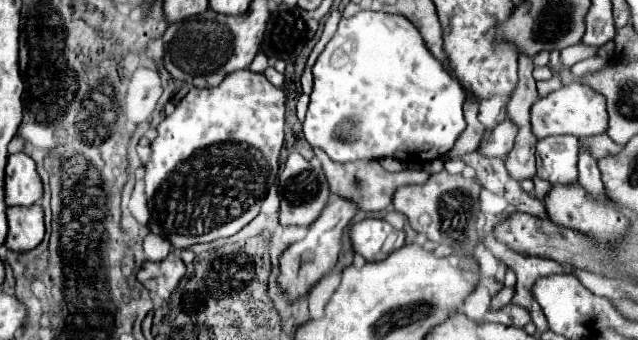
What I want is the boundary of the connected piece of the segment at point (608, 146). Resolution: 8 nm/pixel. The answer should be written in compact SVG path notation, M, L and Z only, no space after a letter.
M599 134L599 136L587 138L587 140L583 140L581 148L583 146L587 146L597 160L599 158L605 158L605 156L615 156L617 152L621 152L621 146L619 144L613 144L613 140L609 140L607 134Z

